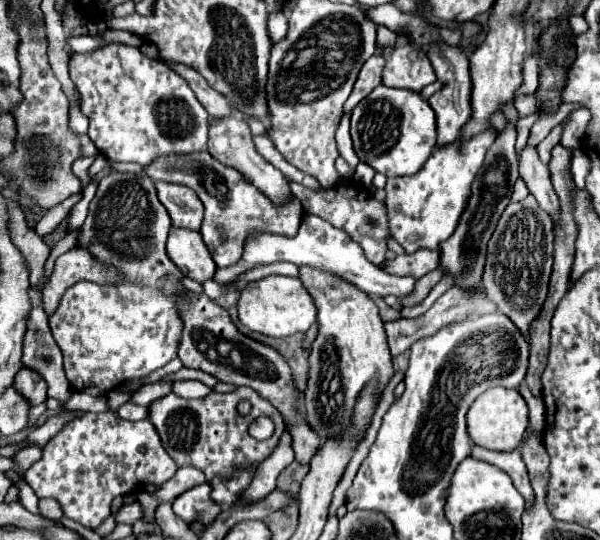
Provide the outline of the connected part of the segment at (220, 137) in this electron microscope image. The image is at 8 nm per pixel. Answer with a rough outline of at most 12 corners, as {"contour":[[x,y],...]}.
{"contour":[[244,118],[212,122],[208,152],[272,202],[292,192],[266,162]]}

